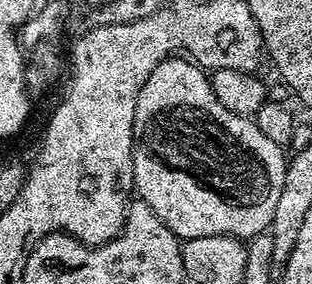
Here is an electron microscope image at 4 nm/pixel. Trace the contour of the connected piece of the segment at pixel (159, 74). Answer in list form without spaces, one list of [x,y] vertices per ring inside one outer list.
[[[171,55],[162,61],[148,75],[144,87],[140,87],[140,95],[134,104],[134,188],[137,196],[166,224],[180,239],[187,237],[203,237],[204,235],[228,235],[239,239],[249,239],[269,230],[272,223],[272,215],[276,212],[276,203],[280,199],[280,191],[284,191],[284,175],[286,174],[286,162],[288,160],[283,146],[272,143],[272,139],[266,138],[256,127],[254,120],[240,115],[232,115],[228,107],[216,99],[212,91],[207,70],[193,60],[182,55]]]

